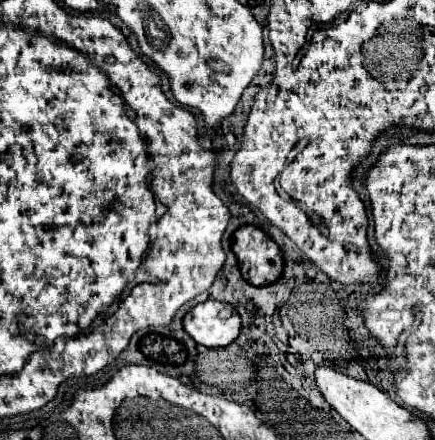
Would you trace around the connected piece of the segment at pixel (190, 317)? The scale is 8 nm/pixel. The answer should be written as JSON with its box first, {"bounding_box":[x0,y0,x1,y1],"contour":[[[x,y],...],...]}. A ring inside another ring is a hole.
{"bounding_box":[183,301,241,347],"contour":[[[205,301],[195,305],[183,317],[185,333],[199,345],[225,347],[237,339],[241,319],[233,305],[221,301]]]}

